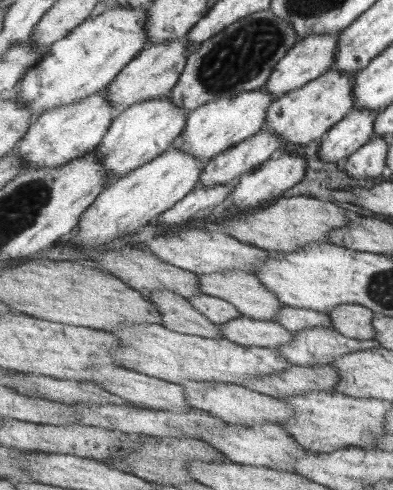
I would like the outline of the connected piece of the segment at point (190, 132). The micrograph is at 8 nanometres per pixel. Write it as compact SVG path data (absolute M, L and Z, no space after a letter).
M262 88L207 102L189 113L185 129L174 141L173 147L209 162L215 156L224 154L230 147L258 134L264 128L269 108L275 100L275 96L268 89Z

